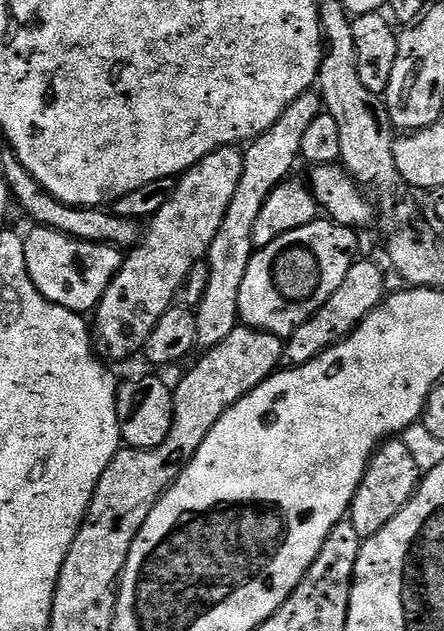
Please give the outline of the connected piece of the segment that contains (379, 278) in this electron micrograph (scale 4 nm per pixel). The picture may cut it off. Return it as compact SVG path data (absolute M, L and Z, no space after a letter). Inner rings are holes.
M372 258L357 259L346 270L346 279L342 286L326 298L326 302L315 312L292 336L287 337L284 346L284 368L297 368L314 358L318 358L328 348L334 347L340 340L345 340L350 333L364 321L366 314L370 314L385 298L384 277L385 269L380 269Z

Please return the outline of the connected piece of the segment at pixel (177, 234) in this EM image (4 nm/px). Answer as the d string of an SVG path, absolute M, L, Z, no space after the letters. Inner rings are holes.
M239 147L219 148L206 154L206 158L202 158L176 180L176 188L170 194L166 206L162 206L162 210L155 212L147 221L148 229L145 232L143 229L138 243L125 255L123 266L94 309L94 351L101 360L128 360L135 352L145 351L154 326L158 326L158 318L162 318L162 314L166 314L166 310L177 303L176 295L179 294L180 287L187 282L192 267L207 257L210 246L226 218L226 210L230 210L234 190L238 190L243 165L244 153Z

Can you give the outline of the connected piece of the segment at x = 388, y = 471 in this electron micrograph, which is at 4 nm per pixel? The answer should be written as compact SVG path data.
M400 438L385 440L368 459L362 482L352 499L352 505L348 507L347 520L354 526L360 541L370 539L382 526L394 522L394 518L404 509L406 502L416 493L422 479L421 470L414 462L413 455L407 450Z

